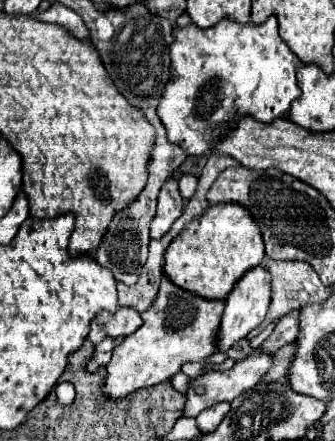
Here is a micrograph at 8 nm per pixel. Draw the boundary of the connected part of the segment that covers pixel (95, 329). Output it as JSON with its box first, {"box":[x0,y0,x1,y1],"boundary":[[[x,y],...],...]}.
{"box":[88,309,142,345],"boundary":[[[118,309],[116,313],[102,311],[102,313],[98,315],[98,319],[92,321],[88,339],[96,345],[96,343],[100,343],[100,341],[106,339],[106,337],[112,337],[112,339],[128,337],[128,335],[132,335],[140,325],[142,325],[140,313],[134,311],[134,309]]]}

